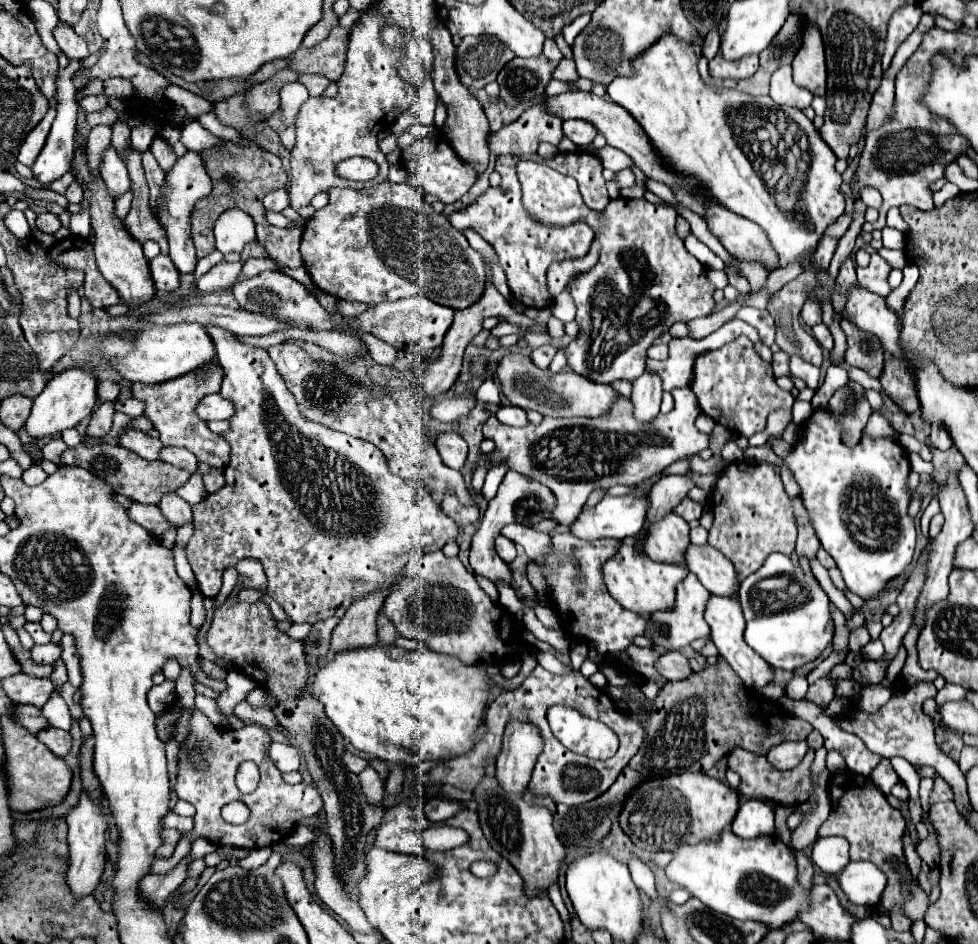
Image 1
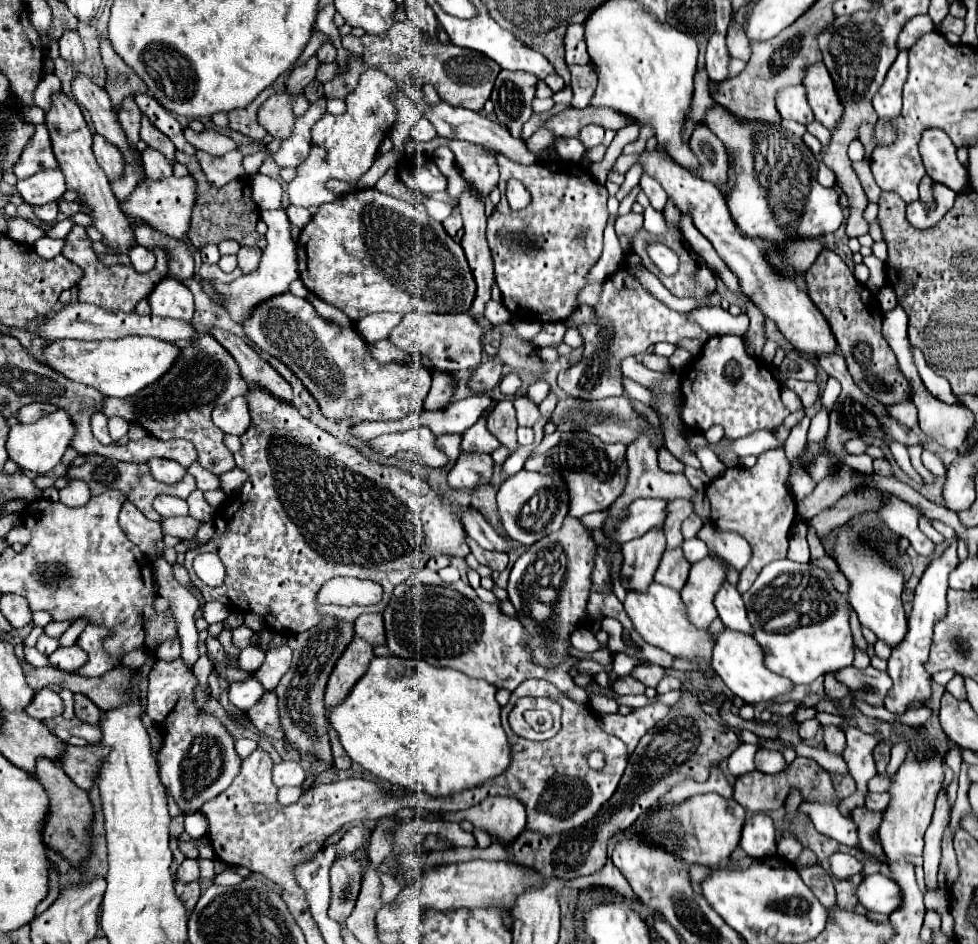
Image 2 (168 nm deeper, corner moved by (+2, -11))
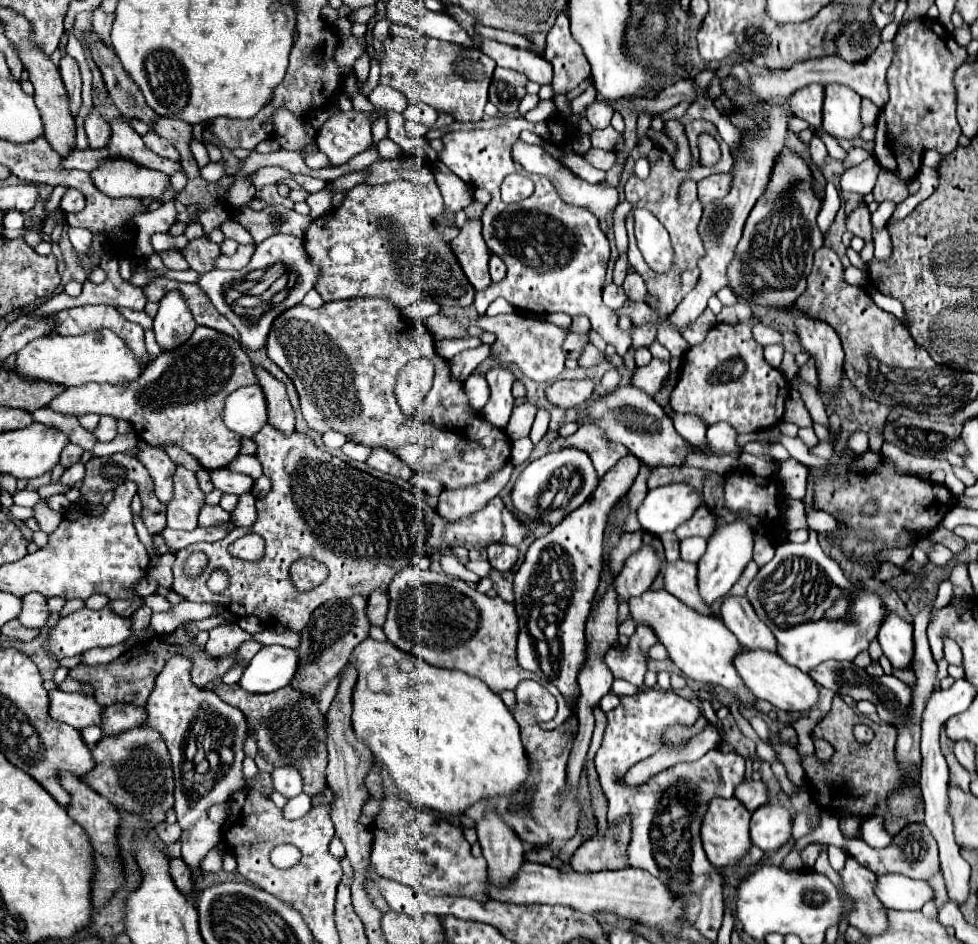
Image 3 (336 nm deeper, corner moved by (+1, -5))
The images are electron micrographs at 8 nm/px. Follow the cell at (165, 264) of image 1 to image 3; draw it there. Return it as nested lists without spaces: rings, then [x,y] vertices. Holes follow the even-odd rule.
[[[179,291],[167,293],[159,305],[159,313],[153,319],[155,337],[161,351],[171,351],[191,337],[197,323]]]

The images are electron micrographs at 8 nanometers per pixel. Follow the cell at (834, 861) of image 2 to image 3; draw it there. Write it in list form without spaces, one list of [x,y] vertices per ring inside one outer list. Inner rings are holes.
[[[909,823],[903,827],[901,833],[893,835],[893,841],[885,849],[873,849],[865,841],[855,839],[855,859],[875,871],[877,875],[887,873],[901,873],[911,879],[931,879],[935,873],[939,873],[939,851],[935,845],[935,837],[931,837],[931,831],[923,823]]]

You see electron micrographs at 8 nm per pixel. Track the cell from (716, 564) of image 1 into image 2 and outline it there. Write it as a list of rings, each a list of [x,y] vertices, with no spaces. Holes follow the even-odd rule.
[[[724,581],[722,587],[718,589],[716,597],[714,597],[714,605],[716,605],[718,617],[722,619],[724,627],[730,627],[734,631],[742,631],[742,633],[752,635],[752,627],[748,623],[742,597],[740,597],[740,593],[734,585]]]

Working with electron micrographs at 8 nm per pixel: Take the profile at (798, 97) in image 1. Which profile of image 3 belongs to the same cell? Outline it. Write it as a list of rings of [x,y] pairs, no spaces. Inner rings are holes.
[[[807,85],[791,95],[791,111],[795,117],[805,119],[813,129],[819,129],[823,119],[823,97],[823,85]]]

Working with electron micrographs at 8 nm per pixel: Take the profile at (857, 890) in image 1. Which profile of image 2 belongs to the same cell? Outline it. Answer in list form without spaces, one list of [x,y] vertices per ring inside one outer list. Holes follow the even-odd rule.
[[[882,873],[866,875],[856,887],[856,899],[866,911],[890,915],[900,907],[900,889]]]

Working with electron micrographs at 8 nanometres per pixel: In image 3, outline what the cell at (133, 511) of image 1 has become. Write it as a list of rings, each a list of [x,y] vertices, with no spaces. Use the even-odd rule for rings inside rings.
[[[205,505],[199,513],[199,525],[209,527],[209,525],[221,525],[229,521],[229,513],[221,509],[219,505]]]

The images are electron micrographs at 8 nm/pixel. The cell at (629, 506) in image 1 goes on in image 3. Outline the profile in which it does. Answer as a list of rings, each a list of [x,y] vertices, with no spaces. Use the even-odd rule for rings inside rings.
[[[687,483],[657,487],[647,493],[643,505],[637,509],[639,523],[645,531],[659,537],[689,521],[701,503],[701,493]]]

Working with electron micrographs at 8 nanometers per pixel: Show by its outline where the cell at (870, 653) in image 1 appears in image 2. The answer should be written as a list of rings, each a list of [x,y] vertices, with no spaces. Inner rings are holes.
[[[788,559],[768,563],[742,599],[754,627],[754,639],[764,651],[766,667],[776,675],[790,679],[792,685],[812,683],[828,671],[852,665],[854,641],[848,623],[846,597],[832,587],[820,567]]]

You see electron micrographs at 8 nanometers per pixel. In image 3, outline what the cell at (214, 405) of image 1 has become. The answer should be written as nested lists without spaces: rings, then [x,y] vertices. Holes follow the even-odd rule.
[[[249,385],[233,391],[227,397],[223,419],[231,431],[243,437],[259,433],[267,423],[267,401],[263,397],[263,389],[259,389],[259,385]]]

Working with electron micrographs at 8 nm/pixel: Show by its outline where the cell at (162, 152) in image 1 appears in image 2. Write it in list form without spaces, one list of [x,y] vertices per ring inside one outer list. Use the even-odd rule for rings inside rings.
[[[142,117],[140,139],[142,139],[148,147],[154,147],[154,149],[160,151],[162,155],[166,155],[166,159],[170,159],[170,163],[174,163],[174,153],[176,153],[174,143],[172,143],[164,133],[160,133],[146,117]]]

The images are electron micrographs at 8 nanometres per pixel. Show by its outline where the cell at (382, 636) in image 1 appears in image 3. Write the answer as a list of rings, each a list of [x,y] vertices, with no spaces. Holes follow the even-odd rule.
[[[381,589],[371,591],[369,605],[367,605],[367,617],[369,617],[371,625],[383,625],[387,609],[389,609],[389,595],[387,595],[387,591],[381,591]]]

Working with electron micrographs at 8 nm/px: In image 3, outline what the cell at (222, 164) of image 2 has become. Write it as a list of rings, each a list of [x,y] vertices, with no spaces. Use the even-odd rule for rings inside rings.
[[[219,161],[219,163],[207,163],[207,165],[201,169],[201,177],[203,177],[205,181],[219,181],[223,175],[225,175],[225,167],[223,167],[221,161]]]

